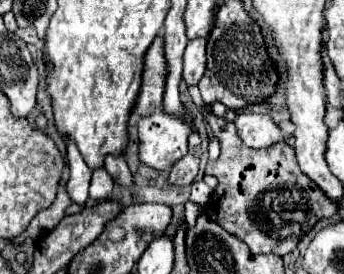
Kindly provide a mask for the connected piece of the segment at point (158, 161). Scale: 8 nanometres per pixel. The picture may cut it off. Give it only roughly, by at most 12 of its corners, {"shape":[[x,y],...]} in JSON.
{"shape":[[173,115],[139,119],[139,161],[169,171],[189,125]]}

